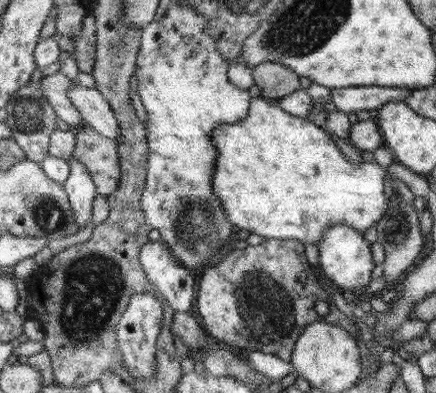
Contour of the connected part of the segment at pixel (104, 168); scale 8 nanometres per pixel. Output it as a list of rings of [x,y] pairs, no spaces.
[[[87,124],[73,131],[75,148],[71,157],[87,167],[99,194],[107,196],[115,192],[121,178],[117,143],[101,136]]]

